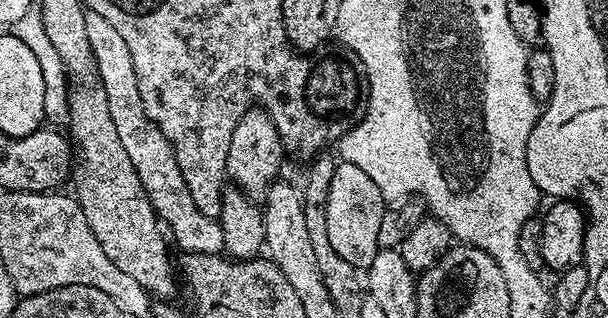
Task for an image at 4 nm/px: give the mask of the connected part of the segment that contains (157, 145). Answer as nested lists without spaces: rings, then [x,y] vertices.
[[[112,30],[92,33],[88,41],[91,44],[92,56],[96,60],[97,76],[100,78],[107,95],[107,106],[114,123],[123,150],[131,159],[131,164],[139,174],[140,184],[152,204],[158,219],[166,226],[170,237],[181,248],[182,253],[218,255],[223,249],[221,225],[217,220],[207,218],[195,206],[191,192],[179,170],[174,150],[161,132],[161,128],[148,119],[145,108],[141,104],[141,92],[131,61],[131,52],[126,41],[116,37]]]

